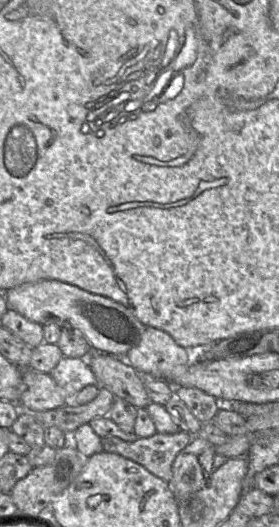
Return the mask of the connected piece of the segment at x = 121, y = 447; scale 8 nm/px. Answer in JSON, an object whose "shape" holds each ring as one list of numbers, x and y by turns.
{"shape":[[179,431,175,434,156,434,126,442,118,437,101,438,105,452,119,454,130,459,160,479,170,482,172,466,177,455,191,442,193,435]]}

